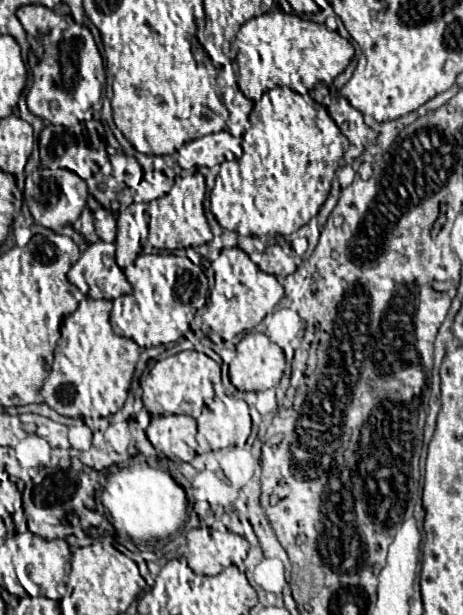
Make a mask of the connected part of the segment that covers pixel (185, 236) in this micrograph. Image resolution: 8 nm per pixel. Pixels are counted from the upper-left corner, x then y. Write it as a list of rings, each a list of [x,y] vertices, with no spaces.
[[[196,171],[194,174],[179,175],[175,178],[174,188],[148,204],[148,240],[154,248],[164,250],[186,249],[200,246],[212,240],[210,226],[206,222],[203,202],[206,195],[206,182],[204,176]]]

